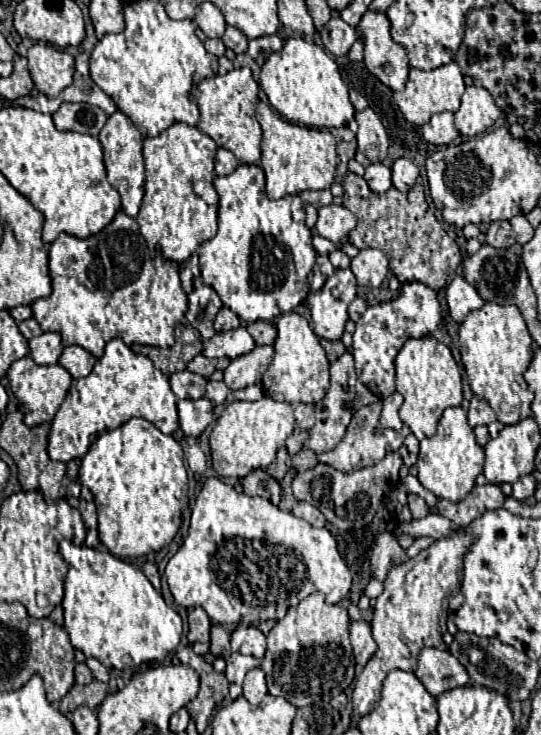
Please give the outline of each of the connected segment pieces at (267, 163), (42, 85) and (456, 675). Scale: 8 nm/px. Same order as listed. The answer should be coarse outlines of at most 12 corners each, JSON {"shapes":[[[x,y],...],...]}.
{"shapes":[[[256,106],[268,198],[326,190],[336,172],[327,129]],[[52,44],[26,58],[40,94],[56,98],[72,84],[74,58]],[[424,648],[414,674],[434,698],[472,684],[448,650]]]}

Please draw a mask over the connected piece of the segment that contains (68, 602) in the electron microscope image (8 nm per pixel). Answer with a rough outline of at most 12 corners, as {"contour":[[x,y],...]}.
{"contour":[[62,540],[64,628],[106,668],[162,662],[182,618],[136,566]]}

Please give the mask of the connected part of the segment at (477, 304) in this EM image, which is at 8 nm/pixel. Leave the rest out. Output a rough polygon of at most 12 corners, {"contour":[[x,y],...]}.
{"contour":[[464,276],[446,288],[446,302],[454,322],[480,310],[484,300]]}

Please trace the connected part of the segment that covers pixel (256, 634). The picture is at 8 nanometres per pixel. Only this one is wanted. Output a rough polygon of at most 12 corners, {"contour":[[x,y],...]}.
{"contour":[[250,624],[232,632],[232,652],[264,658],[266,636]]}

